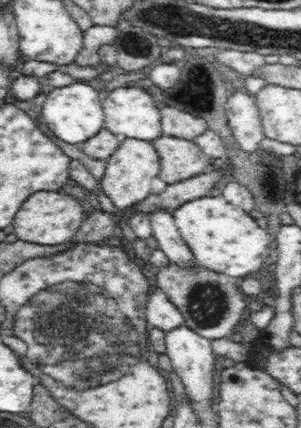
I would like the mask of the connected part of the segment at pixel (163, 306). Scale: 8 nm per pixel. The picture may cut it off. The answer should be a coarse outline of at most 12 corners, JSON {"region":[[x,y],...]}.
{"region":[[161,288],[149,294],[144,314],[165,333],[181,327],[181,312]]}

